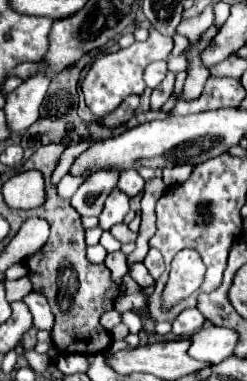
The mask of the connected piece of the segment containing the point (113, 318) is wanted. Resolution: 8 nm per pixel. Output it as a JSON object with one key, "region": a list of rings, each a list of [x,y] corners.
{"region":[[[108,310],[108,312],[104,312],[104,314],[100,316],[100,324],[102,324],[102,328],[106,328],[106,330],[112,330],[118,322],[120,322],[120,312],[116,312],[116,310]]]}

